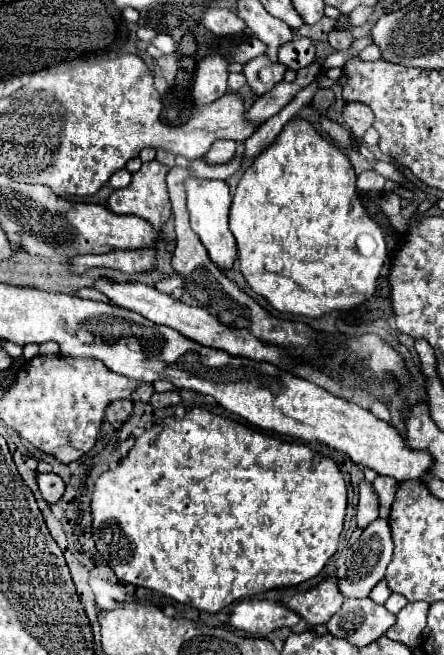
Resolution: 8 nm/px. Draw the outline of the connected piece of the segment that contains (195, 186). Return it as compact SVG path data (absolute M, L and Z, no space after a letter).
M187 177L185 179L185 191L187 191L187 211L191 217L191 229L199 235L201 243L205 245L209 257L221 267L231 269L233 261L237 257L235 237L229 231L229 207L231 207L231 195L225 181L211 181L211 179L199 179L199 177Z

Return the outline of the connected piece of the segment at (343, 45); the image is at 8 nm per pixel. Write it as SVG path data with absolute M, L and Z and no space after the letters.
M331 31L329 33L329 43L335 51L347 51L353 45L353 35L349 31Z

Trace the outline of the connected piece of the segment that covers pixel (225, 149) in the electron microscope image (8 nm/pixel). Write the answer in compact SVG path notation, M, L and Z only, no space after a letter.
M215 141L211 145L211 149L207 151L207 155L203 157L207 165L223 165L223 163L229 163L235 155L235 141Z

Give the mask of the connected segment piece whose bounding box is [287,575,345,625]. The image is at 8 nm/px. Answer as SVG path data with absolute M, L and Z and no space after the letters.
M327 577L313 589L297 593L288 603L289 609L299 613L309 625L327 623L343 605L345 597L339 591L339 579Z

